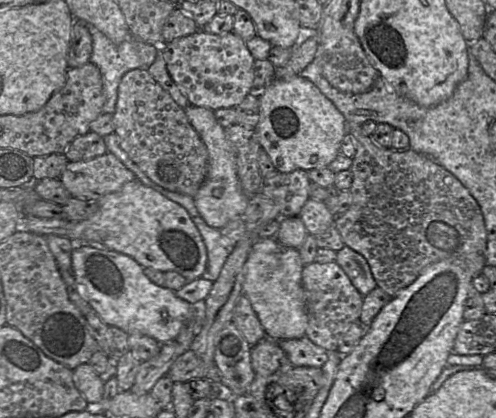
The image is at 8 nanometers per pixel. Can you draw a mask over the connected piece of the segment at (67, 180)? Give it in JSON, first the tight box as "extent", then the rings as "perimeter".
{"extent":[59,152,136,202],"perimeter":[[[109,152],[87,161],[69,161],[59,177],[72,197],[97,202],[136,179],[134,173]]]}

